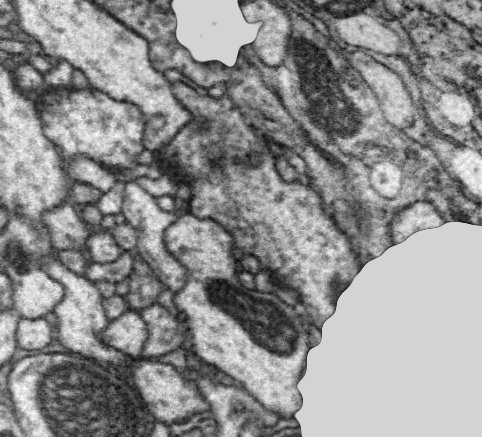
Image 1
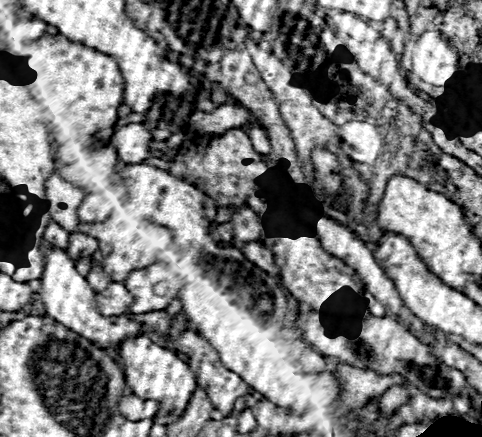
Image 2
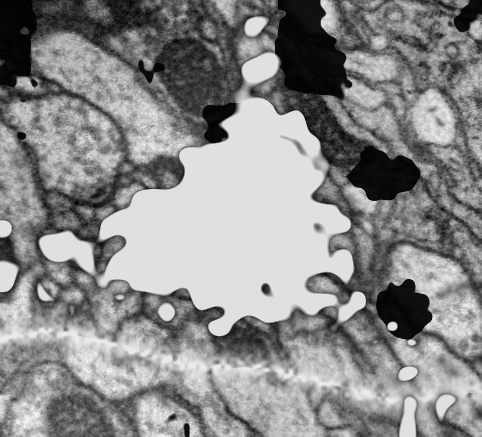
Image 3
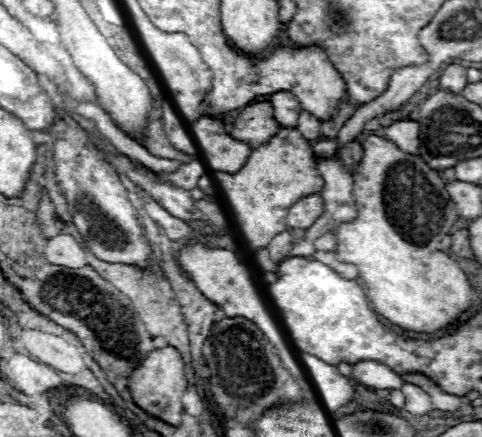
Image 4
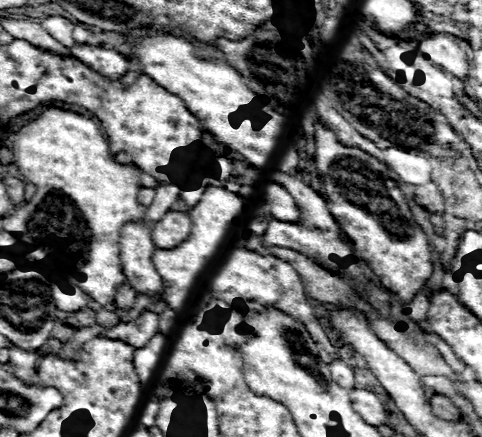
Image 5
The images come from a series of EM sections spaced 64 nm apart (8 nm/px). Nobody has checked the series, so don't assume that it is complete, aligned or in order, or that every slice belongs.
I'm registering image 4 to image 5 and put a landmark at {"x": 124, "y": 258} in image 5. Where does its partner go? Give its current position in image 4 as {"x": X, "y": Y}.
{"x": 349, "y": 182}

